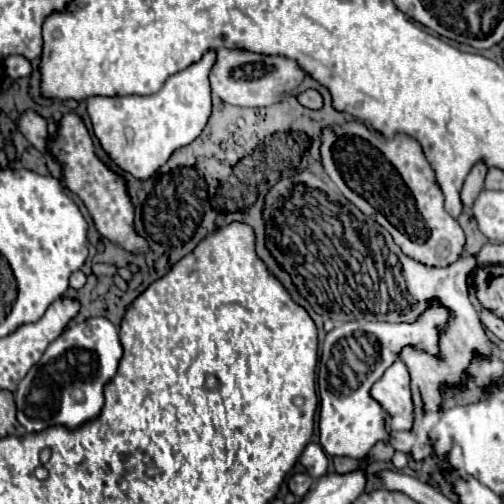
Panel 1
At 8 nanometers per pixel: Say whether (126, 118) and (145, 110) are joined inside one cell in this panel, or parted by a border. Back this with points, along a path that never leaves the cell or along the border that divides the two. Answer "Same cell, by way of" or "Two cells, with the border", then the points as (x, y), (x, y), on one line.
Same cell, by way of (135, 116)

